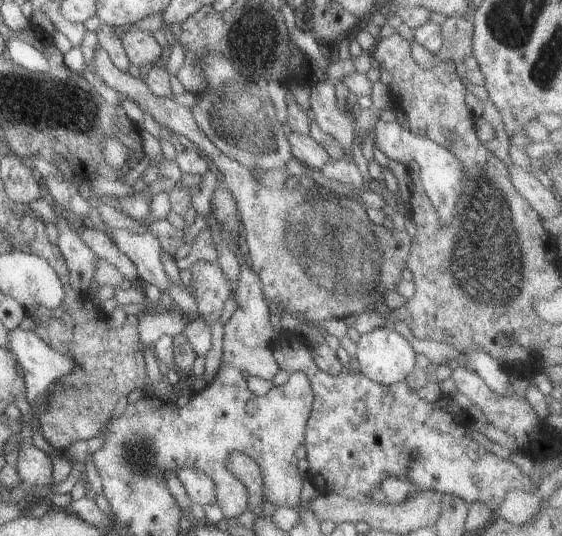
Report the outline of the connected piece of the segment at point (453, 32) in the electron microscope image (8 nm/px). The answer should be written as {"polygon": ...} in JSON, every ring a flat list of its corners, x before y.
{"polygon":[[447,16,440,25,440,48,434,54,439,60,451,60,454,64,461,62,472,54,472,20,467,16]]}

